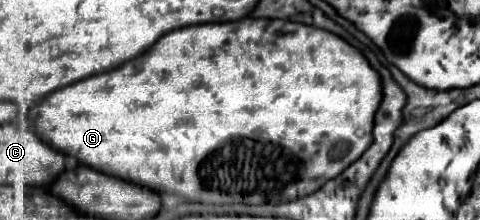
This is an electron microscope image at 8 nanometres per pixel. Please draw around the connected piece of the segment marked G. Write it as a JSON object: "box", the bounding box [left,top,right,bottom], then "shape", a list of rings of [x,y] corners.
{"box":[29,16,381,204],"shape":[[[249,16],[237,22],[195,24],[167,32],[145,54],[121,64],[119,68],[95,74],[91,78],[85,78],[83,82],[65,86],[63,90],[55,90],[55,94],[47,96],[37,108],[29,112],[29,118],[37,124],[37,132],[47,144],[51,142],[51,146],[63,150],[67,156],[73,156],[79,162],[93,166],[95,170],[103,170],[127,182],[135,182],[159,192],[175,192],[207,204],[283,204],[313,194],[315,190],[319,190],[319,186],[347,170],[347,166],[351,166],[371,146],[375,110],[379,108],[381,100],[381,74],[369,64],[361,50],[345,42],[341,36],[299,22]]]}

